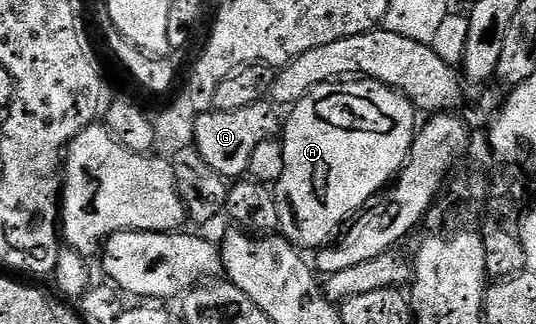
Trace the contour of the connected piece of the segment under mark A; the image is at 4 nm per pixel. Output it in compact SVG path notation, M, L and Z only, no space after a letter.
M355 77L350 81L332 81L317 85L317 89L313 89L305 97L301 97L301 101L294 103L290 108L289 114L291 116L288 119L286 116L285 126L281 131L284 169L279 177L277 186L274 188L275 200L279 206L279 231L284 239L289 240L291 244L294 244L299 249L305 249L305 247L318 249L336 234L335 226L342 219L348 218L347 220L350 220L356 213L362 212L363 208L402 172L411 153L411 142L415 140L417 134L417 122L415 123L417 112L412 103L401 92L395 91L391 87L386 87L385 84L379 83L376 79Z

